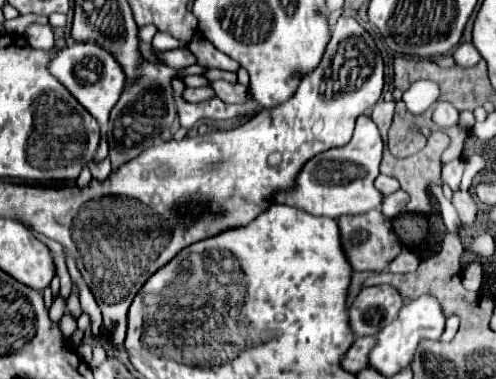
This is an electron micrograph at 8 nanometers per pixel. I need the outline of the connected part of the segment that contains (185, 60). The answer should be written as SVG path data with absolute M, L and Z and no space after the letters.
M178 48L178 50L170 50L164 54L158 54L160 60L164 60L164 64L176 68L176 70L184 70L192 64L196 64L196 56L188 50L188 48Z

